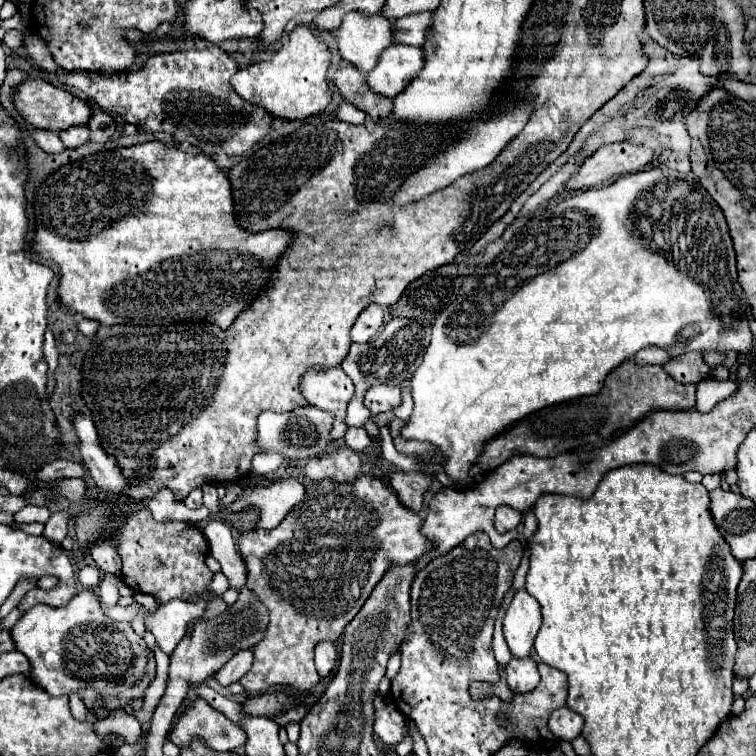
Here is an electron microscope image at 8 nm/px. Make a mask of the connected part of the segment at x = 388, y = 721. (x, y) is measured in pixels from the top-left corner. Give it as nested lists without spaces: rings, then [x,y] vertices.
[[[380,694],[376,696],[374,708],[376,708],[374,732],[380,736],[380,740],[382,740],[386,746],[390,746],[390,744],[400,744],[402,738],[406,736],[404,714],[402,714],[394,704],[384,704]]]

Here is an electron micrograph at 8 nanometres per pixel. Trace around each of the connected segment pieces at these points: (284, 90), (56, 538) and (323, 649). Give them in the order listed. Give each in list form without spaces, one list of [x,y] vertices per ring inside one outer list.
[[[296,26],[290,32],[290,40],[280,52],[272,56],[270,62],[252,64],[230,78],[230,84],[238,96],[246,102],[264,108],[274,118],[304,120],[308,116],[320,114],[330,104],[330,88],[326,84],[326,72],[330,66],[330,52],[322,38],[308,26]]]
[[[66,510],[66,514],[52,514],[48,522],[44,524],[44,536],[56,544],[64,540],[68,534],[68,524],[72,520],[72,510]]]
[[[320,642],[316,646],[316,670],[324,678],[328,676],[336,666],[336,646],[332,642]]]

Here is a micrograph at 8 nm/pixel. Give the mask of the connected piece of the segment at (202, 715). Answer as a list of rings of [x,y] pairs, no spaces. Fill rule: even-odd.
[[[200,696],[184,710],[170,732],[170,740],[178,748],[190,746],[194,738],[200,738],[206,746],[220,752],[236,750],[246,744],[246,732]]]

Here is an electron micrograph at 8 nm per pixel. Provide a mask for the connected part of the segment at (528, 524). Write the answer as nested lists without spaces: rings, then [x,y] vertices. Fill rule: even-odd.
[[[528,510],[528,512],[524,514],[524,538],[526,538],[526,542],[534,536],[536,528],[538,528],[538,524],[536,524],[536,516],[534,516],[532,510]]]

